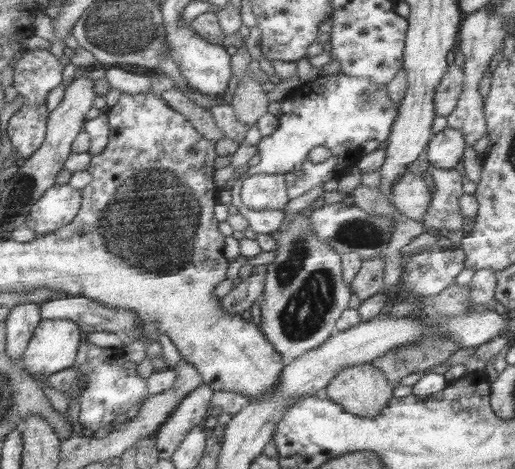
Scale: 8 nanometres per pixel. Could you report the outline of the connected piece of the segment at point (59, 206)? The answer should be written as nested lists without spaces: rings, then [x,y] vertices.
[[[70,183],[53,186],[40,198],[26,225],[47,235],[72,224],[85,201],[84,191]]]

